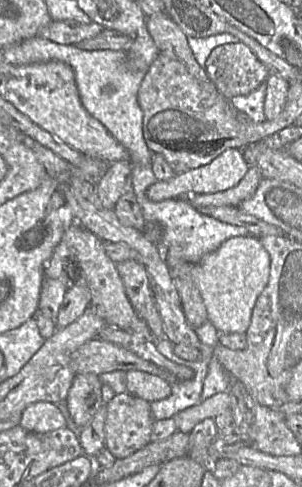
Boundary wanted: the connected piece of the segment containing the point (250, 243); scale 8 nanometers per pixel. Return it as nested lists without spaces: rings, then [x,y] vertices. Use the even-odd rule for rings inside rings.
[[[246,235],[232,237],[193,264],[192,280],[202,296],[208,321],[224,333],[245,333],[250,325],[257,298],[268,284],[270,255],[259,238]]]

